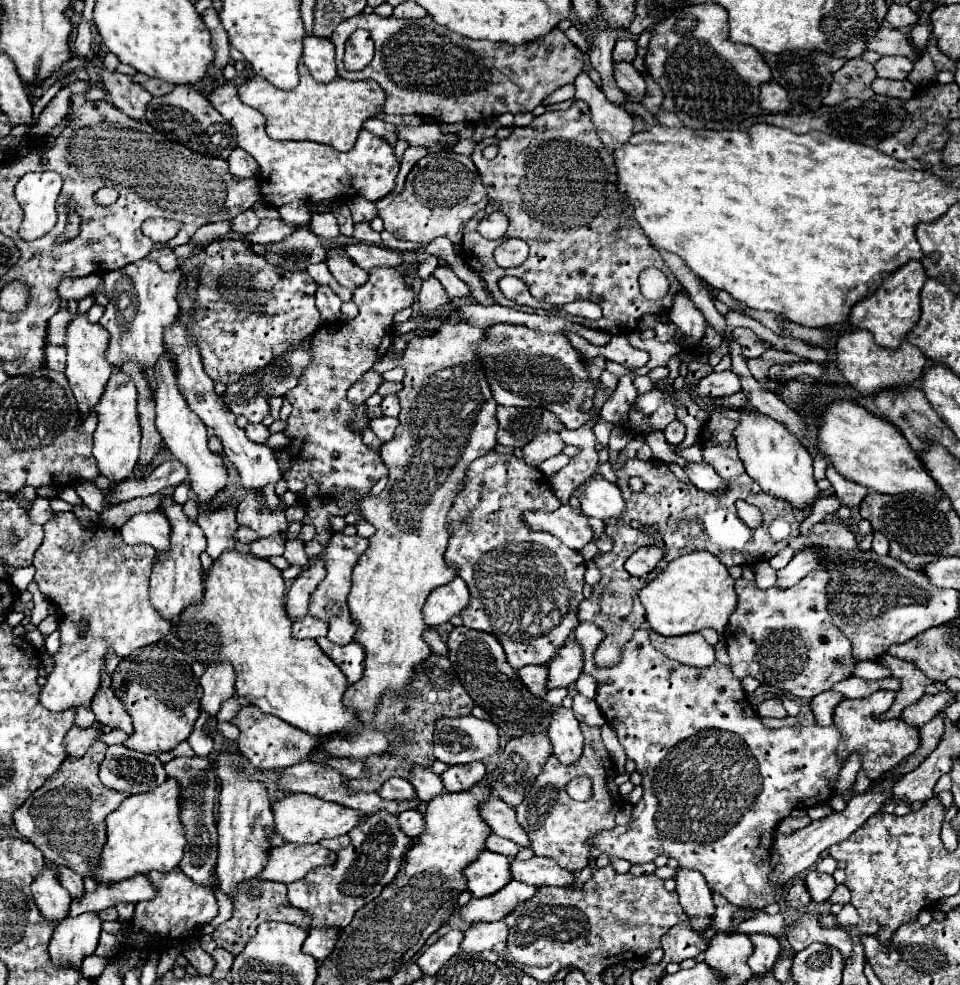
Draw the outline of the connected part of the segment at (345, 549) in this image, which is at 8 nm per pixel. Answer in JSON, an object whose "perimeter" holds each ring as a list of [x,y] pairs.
{"perimeter":[[[336,533],[332,537],[332,541],[324,547],[324,551],[316,557],[310,557],[308,559],[308,565],[316,565],[316,563],[326,563],[326,579],[322,579],[320,587],[314,591],[314,595],[310,595],[310,615],[314,615],[316,619],[322,619],[330,625],[330,631],[328,631],[328,639],[336,645],[346,645],[352,641],[352,635],[356,631],[356,627],[352,625],[352,619],[350,619],[350,611],[348,611],[348,605],[346,605],[346,597],[350,593],[350,575],[352,575],[352,567],[356,565],[358,557],[364,553],[364,549],[368,547],[368,539],[364,537],[358,537],[358,535],[352,535],[352,537],[346,537],[342,533]]]}

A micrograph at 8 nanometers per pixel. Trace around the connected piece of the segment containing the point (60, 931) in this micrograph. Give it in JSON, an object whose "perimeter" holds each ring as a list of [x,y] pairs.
{"perimeter":[[[82,913],[78,917],[66,917],[56,925],[50,941],[50,957],[56,965],[80,967],[86,955],[92,955],[102,931],[102,919],[98,913]]]}

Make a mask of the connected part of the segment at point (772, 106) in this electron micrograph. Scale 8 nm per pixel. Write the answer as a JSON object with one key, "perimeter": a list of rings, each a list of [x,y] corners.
{"perimeter":[[[774,81],[760,87],[760,107],[768,113],[790,113],[792,111],[792,103],[786,91]]]}

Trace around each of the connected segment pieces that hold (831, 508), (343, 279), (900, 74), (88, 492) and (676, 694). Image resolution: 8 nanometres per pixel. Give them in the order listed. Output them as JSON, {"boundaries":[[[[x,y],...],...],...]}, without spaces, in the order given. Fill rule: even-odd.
{"boundaries":[[[[828,495],[828,497],[822,497],[818,503],[816,503],[816,507],[814,507],[814,511],[802,521],[802,527],[800,527],[800,535],[808,535],[810,531],[812,531],[812,527],[816,525],[816,523],[820,523],[820,521],[824,521],[824,519],[828,519],[836,509],[840,507],[840,501],[834,497],[834,495]]],[[[330,249],[326,263],[328,263],[328,269],[334,275],[334,279],[350,291],[362,287],[362,283],[366,283],[366,279],[368,279],[368,273],[364,269],[356,267],[342,249]]],[[[880,57],[874,63],[874,69],[878,77],[884,79],[906,79],[906,75],[912,71],[912,61],[906,57]]],[[[82,481],[76,485],[76,493],[78,497],[84,501],[86,507],[94,509],[96,513],[102,511],[102,507],[106,505],[106,499],[104,499],[104,491],[96,487],[96,483],[92,481]]],[[[580,623],[574,631],[574,641],[580,643],[584,653],[582,675],[592,675],[596,679],[596,703],[606,721],[614,727],[628,759],[636,761],[636,769],[642,773],[644,795],[640,803],[634,805],[634,817],[626,827],[614,827],[592,835],[586,841],[588,847],[630,863],[650,863],[658,855],[674,857],[680,861],[680,867],[698,869],[708,887],[722,893],[736,907],[758,911],[780,903],[786,887],[770,883],[774,867],[768,849],[772,849],[776,825],[788,817],[792,809],[826,803],[834,795],[844,763],[838,759],[838,747],[842,743],[838,727],[768,729],[748,703],[740,679],[734,677],[730,667],[718,661],[704,669],[674,663],[652,647],[648,627],[634,631],[634,637],[622,649],[618,665],[596,669],[592,655],[602,637],[602,631],[594,623]]]]}

